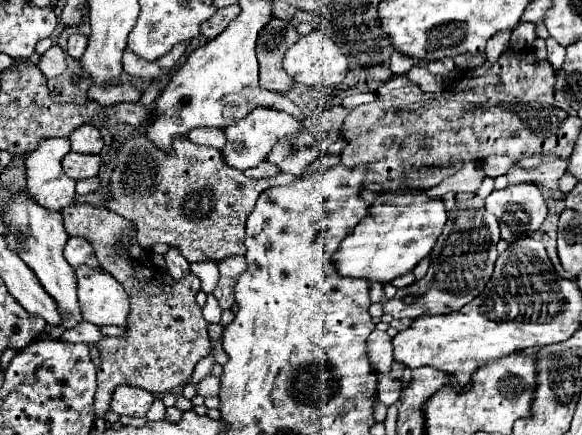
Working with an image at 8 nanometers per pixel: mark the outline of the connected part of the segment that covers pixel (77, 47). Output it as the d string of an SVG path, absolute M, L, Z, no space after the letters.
M73 33L67 41L67 53L73 59L81 59L81 55L85 53L85 47L87 47L87 37L81 33Z

